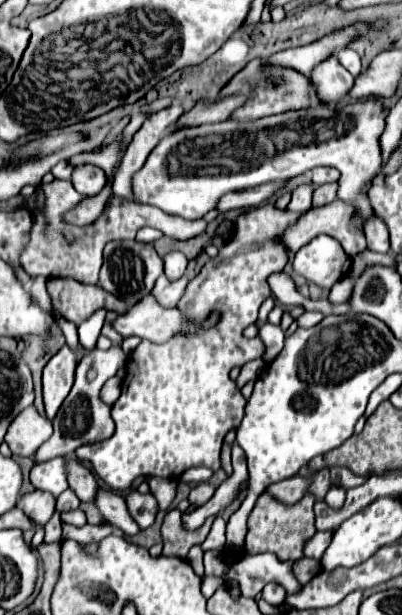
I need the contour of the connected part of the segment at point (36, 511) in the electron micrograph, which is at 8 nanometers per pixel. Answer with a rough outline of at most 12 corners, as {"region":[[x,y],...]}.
{"region":[[46,491],[22,495],[18,507],[46,525],[56,499]]}

